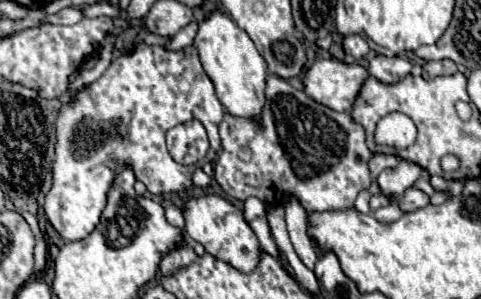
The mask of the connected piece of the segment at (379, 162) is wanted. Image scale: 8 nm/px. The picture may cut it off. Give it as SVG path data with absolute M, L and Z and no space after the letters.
M373 155L371 161L369 161L369 169L373 173L373 177L377 177L377 173L381 173L383 169L387 167L393 167L397 165L401 159L399 157L393 157L393 155Z

